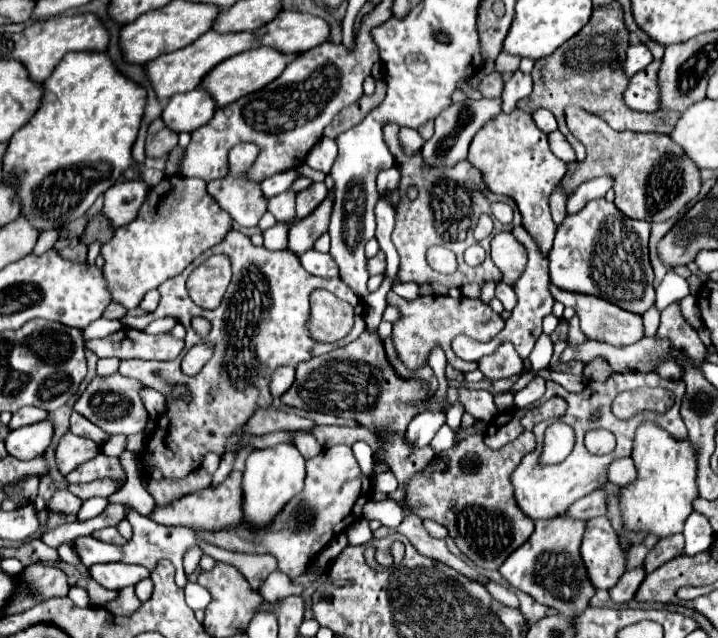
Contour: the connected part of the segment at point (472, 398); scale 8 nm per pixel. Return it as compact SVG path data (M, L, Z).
M449 388L447 390L447 404L461 400L465 410L477 418L491 422L497 416L497 408L493 404L493 396L487 390L467 390L467 388Z

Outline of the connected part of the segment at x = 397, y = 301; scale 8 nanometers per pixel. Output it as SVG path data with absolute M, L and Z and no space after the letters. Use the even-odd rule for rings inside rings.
M389 292L387 302L399 306L403 318L399 322L393 324L393 340L395 340L395 348L401 356L401 360L407 364L407 368L417 370L419 366L423 366L427 362L427 356L431 352L431 348L439 342L441 348L447 354L447 362L461 370L461 372L473 372L477 368L477 362L465 362L461 358L455 356L455 352L451 350L451 340L457 334L465 334L479 340L479 342L487 342L491 338L495 338L495 334L505 326L505 322L501 320L499 314L495 314L489 304L481 302L481 300L471 300L471 298L451 298L451 296L419 296L413 302L407 302L403 298L399 298L397 294Z

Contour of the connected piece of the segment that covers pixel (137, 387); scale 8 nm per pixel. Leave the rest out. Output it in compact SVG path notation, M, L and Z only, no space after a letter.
M119 372L111 376L95 376L85 388L85 392L79 396L79 400L75 402L75 410L93 424L97 424L99 428L103 428L107 434L117 434L117 432L137 434L143 432L145 420L149 418L141 400L143 388L145 386L139 380L125 378Z

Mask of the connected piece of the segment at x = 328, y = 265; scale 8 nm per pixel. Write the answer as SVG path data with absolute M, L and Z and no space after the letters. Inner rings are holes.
M309 250L305 254L299 254L299 260L303 264L303 268L311 274L317 276L325 276L325 278L337 278L337 264L329 254L321 254L317 250Z

